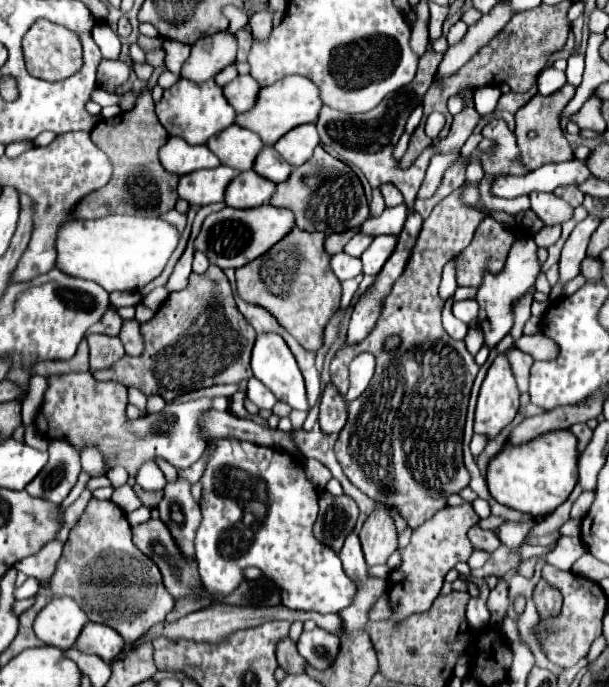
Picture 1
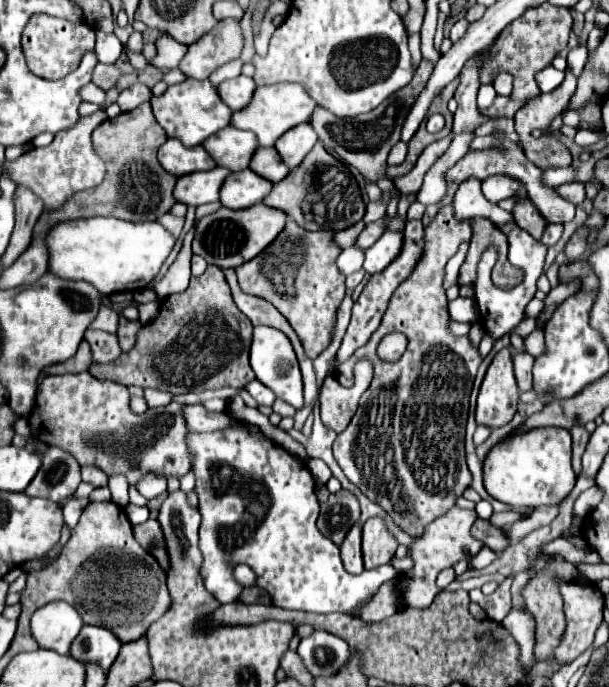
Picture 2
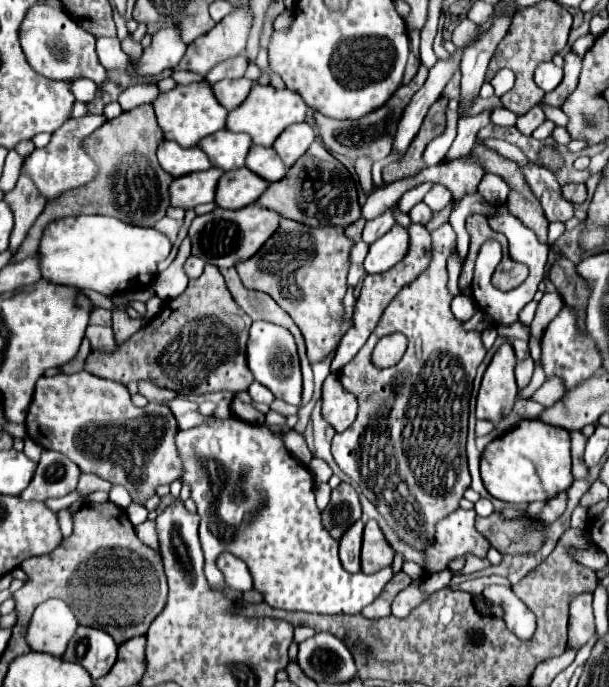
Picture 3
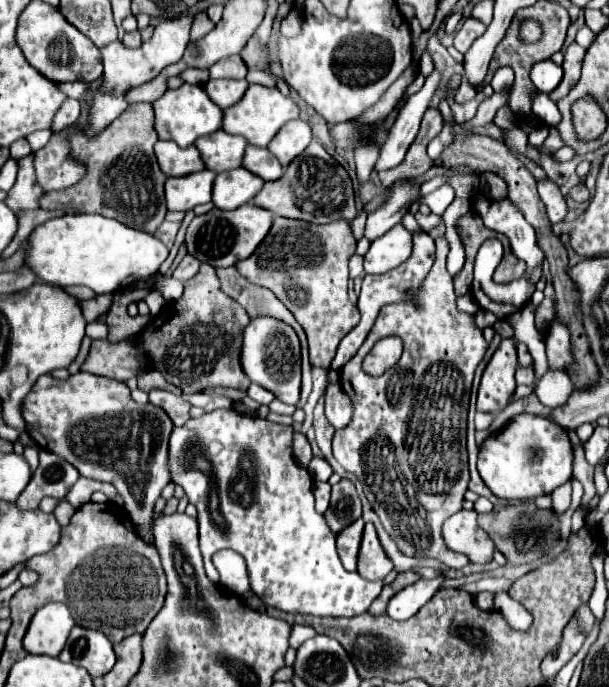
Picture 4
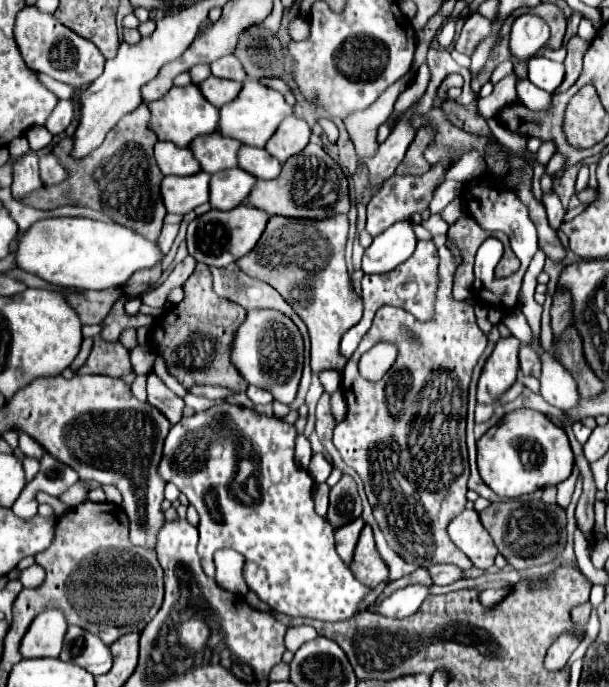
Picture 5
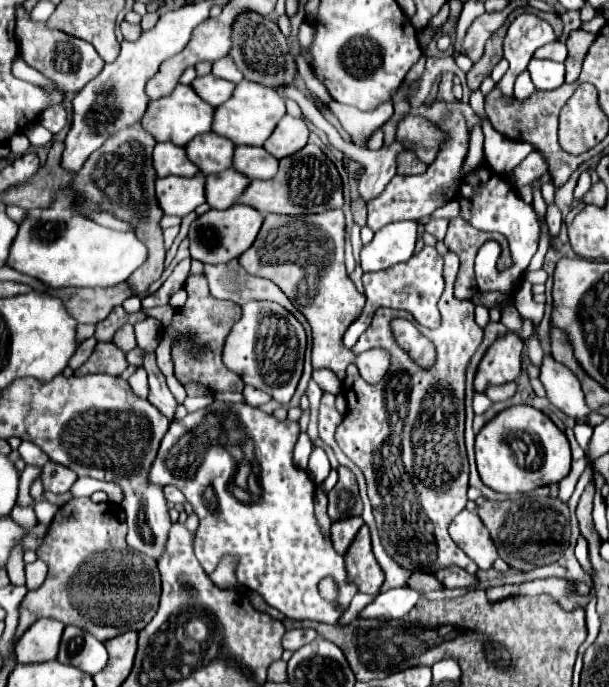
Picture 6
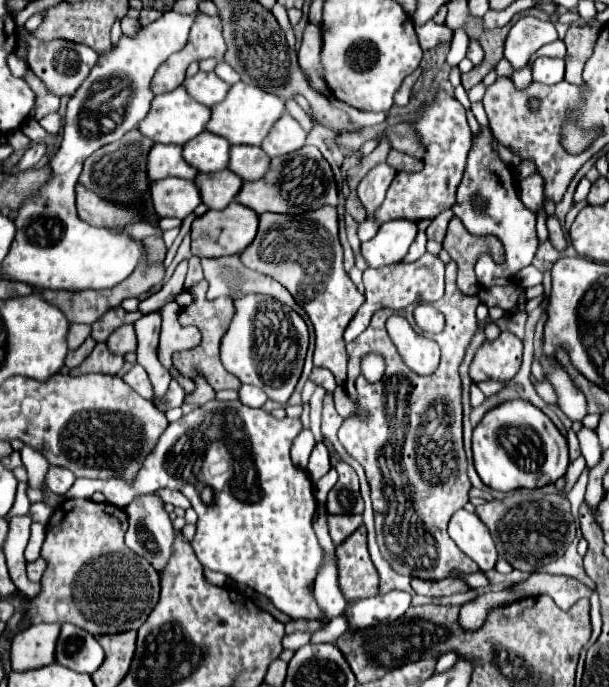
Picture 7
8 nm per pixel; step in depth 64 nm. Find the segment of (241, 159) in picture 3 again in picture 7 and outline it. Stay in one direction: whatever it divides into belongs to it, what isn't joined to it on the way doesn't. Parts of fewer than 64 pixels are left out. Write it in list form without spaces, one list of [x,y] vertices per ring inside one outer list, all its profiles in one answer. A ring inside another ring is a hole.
[[[202,132],[196,140],[184,144],[184,160],[198,172],[220,172],[228,168],[230,144],[212,132]]]

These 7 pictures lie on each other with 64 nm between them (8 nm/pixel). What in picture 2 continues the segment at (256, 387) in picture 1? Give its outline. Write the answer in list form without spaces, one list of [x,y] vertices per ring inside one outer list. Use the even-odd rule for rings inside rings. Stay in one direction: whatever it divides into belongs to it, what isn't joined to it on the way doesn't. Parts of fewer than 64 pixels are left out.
[[[258,380],[248,382],[248,384],[246,384],[246,390],[250,392],[250,396],[252,396],[260,406],[272,406],[274,400],[276,400],[274,392],[272,392],[270,388],[266,388],[266,386],[264,386],[262,382],[258,382]]]

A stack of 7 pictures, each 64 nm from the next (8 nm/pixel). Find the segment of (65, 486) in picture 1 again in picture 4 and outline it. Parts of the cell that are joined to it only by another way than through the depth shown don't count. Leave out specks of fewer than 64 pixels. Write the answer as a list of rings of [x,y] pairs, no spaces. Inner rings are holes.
[[[40,450],[40,466],[32,474],[28,488],[18,498],[20,508],[36,508],[44,496],[64,498],[78,476],[78,470],[62,456]]]

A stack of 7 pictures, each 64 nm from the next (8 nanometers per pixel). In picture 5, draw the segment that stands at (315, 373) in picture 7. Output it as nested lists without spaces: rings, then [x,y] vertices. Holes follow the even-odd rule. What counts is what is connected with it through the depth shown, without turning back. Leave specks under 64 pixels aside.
[[[333,369],[324,370],[324,372],[320,372],[320,382],[326,392],[334,392],[340,388],[340,372]]]

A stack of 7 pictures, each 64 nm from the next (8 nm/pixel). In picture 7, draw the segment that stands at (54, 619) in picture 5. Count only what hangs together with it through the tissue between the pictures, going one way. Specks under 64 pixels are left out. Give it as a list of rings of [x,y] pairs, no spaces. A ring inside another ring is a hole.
[[[34,624],[20,634],[16,634],[12,642],[12,670],[28,670],[40,668],[44,664],[52,664],[56,640],[60,636],[60,624]]]

